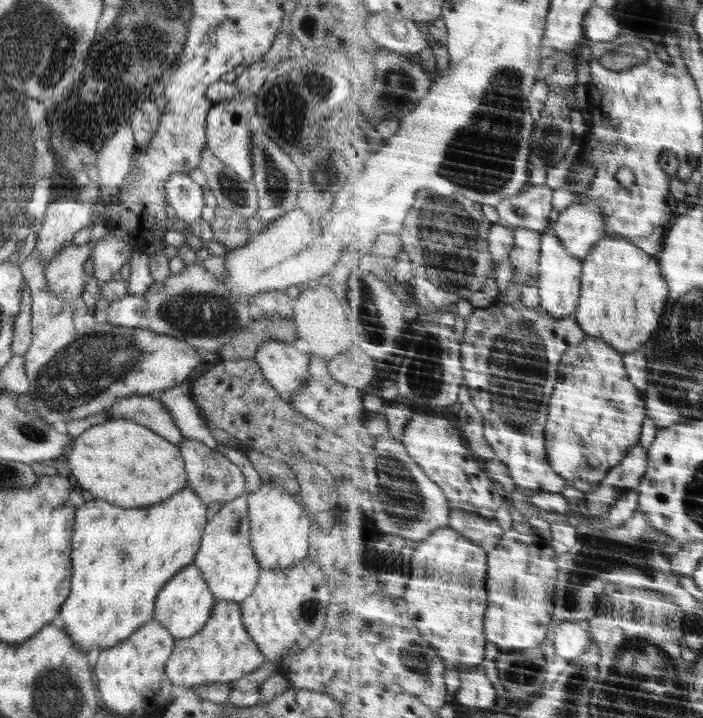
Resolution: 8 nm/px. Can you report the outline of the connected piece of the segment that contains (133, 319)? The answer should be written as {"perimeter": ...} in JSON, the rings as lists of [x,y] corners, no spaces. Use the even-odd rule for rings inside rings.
{"perimeter":[[[127,294],[122,299],[110,301],[107,322],[126,328],[138,328],[144,305],[146,305],[146,300],[143,295]]]}

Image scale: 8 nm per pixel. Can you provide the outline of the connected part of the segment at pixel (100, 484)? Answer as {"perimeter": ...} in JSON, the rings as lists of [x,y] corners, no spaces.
{"perimeter":[[[110,419],[74,437],[67,449],[67,464],[78,485],[96,498],[120,508],[154,505],[188,485],[181,450],[150,428],[128,419]]]}

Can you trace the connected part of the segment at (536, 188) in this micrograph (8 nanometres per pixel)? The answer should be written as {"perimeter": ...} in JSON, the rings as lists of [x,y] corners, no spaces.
{"perimeter":[[[540,183],[529,185],[529,187],[520,194],[508,196],[500,206],[496,206],[498,208],[498,214],[500,214],[500,218],[502,218],[501,223],[514,230],[518,229],[518,227],[526,227],[532,231],[544,232],[552,226],[550,216],[552,216],[552,212],[554,212],[555,209],[554,194],[555,190],[552,186],[548,186],[546,183]]]}

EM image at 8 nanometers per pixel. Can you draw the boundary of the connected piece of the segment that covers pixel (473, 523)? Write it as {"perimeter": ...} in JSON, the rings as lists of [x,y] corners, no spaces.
{"perimeter":[[[456,510],[456,520],[450,520],[450,527],[458,532],[464,532],[464,536],[476,540],[478,544],[484,544],[488,552],[494,550],[506,534],[506,530],[496,520],[490,522],[489,518],[466,510]]]}

